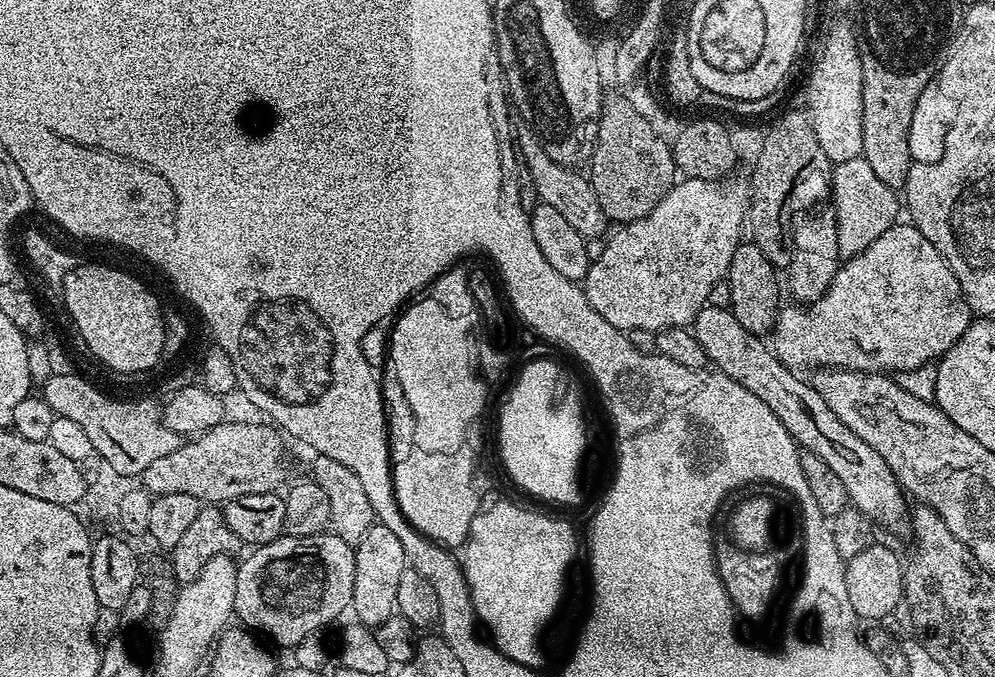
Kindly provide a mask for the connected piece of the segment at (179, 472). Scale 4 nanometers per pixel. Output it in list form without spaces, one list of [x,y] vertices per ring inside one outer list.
[[[225,422],[214,426],[208,432],[200,433],[198,438],[182,442],[173,452],[166,454],[166,458],[158,458],[151,466],[146,466],[142,473],[144,491],[151,492],[153,497],[188,494],[190,498],[198,498],[208,506],[220,506],[226,500],[242,498],[246,494],[277,491],[281,487],[279,484],[284,480],[284,444],[280,441],[281,433],[275,427],[264,424]]]

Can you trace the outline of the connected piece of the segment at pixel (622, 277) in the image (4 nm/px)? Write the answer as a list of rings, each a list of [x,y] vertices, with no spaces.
[[[697,176],[681,179],[672,185],[650,214],[617,227],[617,232],[605,239],[603,257],[588,267],[582,284],[590,306],[594,306],[610,326],[627,334],[630,330],[658,333],[663,328],[687,328],[691,325],[708,304],[710,290],[727,277],[734,250],[742,242],[740,231],[746,228],[750,184],[747,179],[736,179],[703,180]]]

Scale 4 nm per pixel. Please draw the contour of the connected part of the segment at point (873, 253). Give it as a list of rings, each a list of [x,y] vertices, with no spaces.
[[[911,222],[895,223],[857,256],[845,259],[823,298],[811,301],[807,307],[794,307],[798,308],[781,307],[776,327],[770,333],[772,351],[793,370],[845,368],[881,374],[909,372],[939,361],[966,334],[974,319],[972,308],[964,300],[962,286],[954,278],[954,270],[950,270],[940,251]]]

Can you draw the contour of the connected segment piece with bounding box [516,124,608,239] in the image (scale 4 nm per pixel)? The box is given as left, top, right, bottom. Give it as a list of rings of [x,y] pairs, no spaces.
[[[524,124],[519,127],[516,142],[524,170],[530,174],[530,178],[534,181],[537,199],[561,212],[566,222],[582,234],[585,239],[601,237],[608,226],[608,219],[602,210],[601,203],[598,202],[598,196],[594,194],[589,179],[583,173],[582,175],[576,173],[579,171],[573,167],[554,162],[546,154],[539,136],[533,133],[528,125]]]

